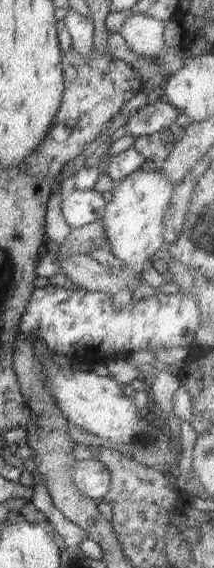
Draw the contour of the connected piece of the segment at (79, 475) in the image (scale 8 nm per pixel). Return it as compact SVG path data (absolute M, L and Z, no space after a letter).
M76 460L72 474L73 483L88 498L97 501L110 490L110 471L99 460Z

